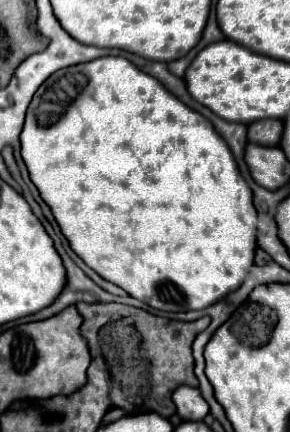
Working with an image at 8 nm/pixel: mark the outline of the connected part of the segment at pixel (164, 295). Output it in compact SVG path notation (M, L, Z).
M100 57L88 63L78 63L50 75L40 89L26 113L26 123L20 133L20 143L24 147L24 163L28 167L32 183L38 187L40 197L50 207L54 219L60 225L62 235L68 239L72 251L102 279L122 287L128 295L148 303L160 311L192 311L204 309L224 295L236 291L246 279L250 267L254 265L256 251L256 209L252 205L252 191L242 179L236 161L226 145L226 141L216 133L212 123L200 113L184 107L164 85L148 73L142 73L124 57Z

